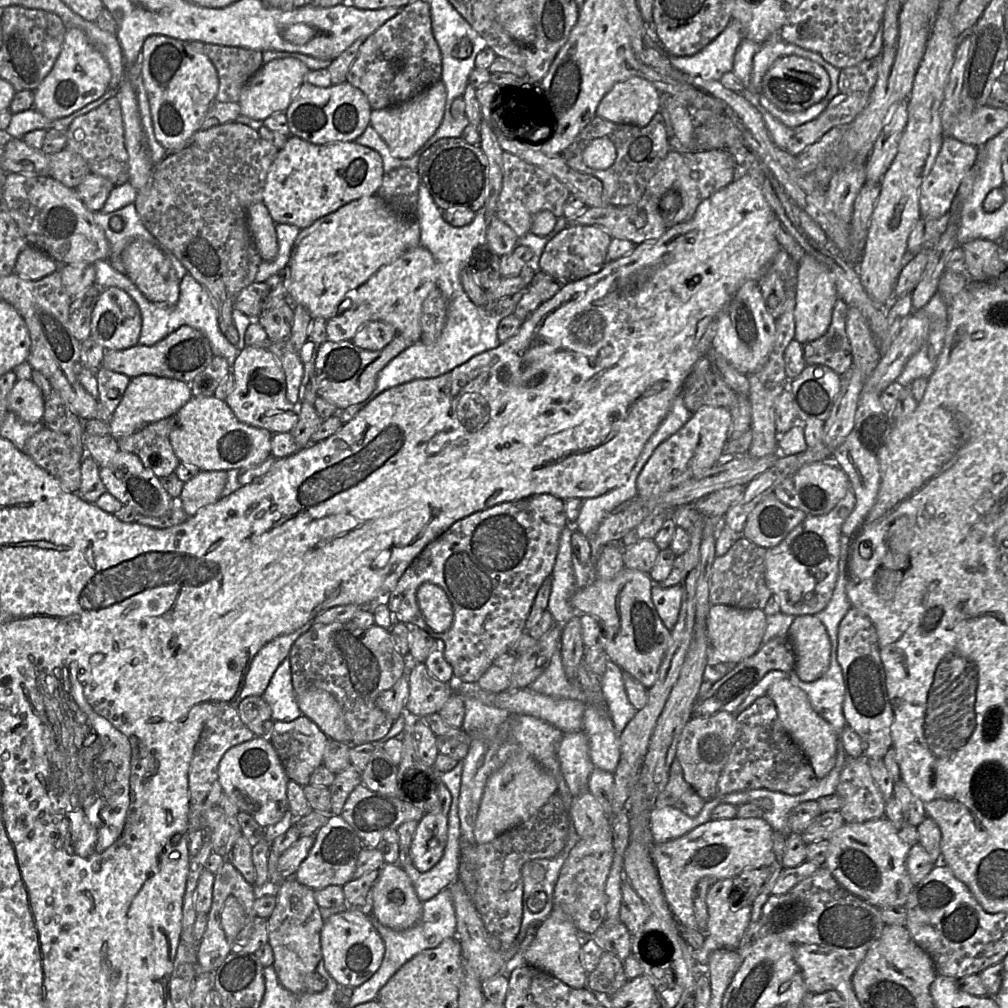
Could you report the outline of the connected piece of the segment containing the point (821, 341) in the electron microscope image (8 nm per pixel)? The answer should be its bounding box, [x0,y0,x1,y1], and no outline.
[802,298,853,376]

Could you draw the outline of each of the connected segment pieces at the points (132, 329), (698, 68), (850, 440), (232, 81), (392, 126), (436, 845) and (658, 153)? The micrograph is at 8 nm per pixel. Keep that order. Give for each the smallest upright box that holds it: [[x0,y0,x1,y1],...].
[[91,287,142,350],[669,21,743,81],[832,430,881,537],[188,40,264,102],[370,81,447,159],[410,781,452,872],[562,113,671,206]]

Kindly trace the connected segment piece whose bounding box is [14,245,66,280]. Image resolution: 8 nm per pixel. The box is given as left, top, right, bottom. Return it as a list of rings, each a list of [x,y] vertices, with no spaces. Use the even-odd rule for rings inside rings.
[[[28,245],[18,256],[14,272],[19,276],[28,279],[28,280],[39,280],[46,276],[53,274],[54,272],[59,270],[59,266],[66,265],[64,263],[58,263],[53,258],[51,258],[48,254],[43,252],[42,250]]]

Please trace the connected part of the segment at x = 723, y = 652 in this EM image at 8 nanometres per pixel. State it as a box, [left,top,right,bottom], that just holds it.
[707,605,767,665]

